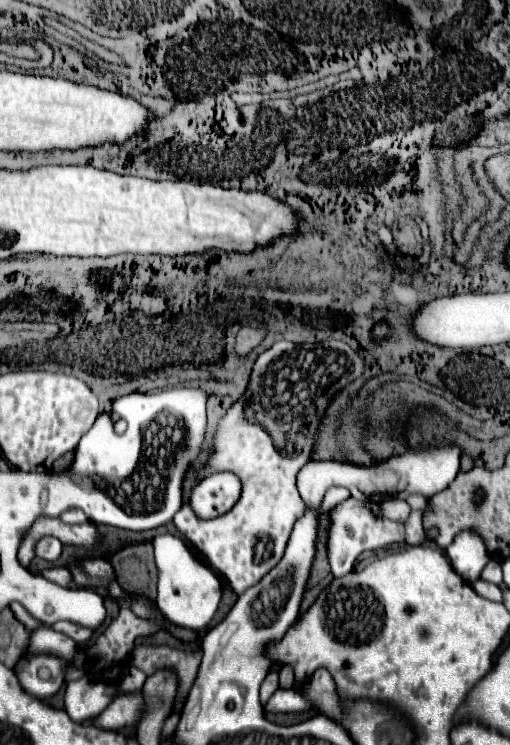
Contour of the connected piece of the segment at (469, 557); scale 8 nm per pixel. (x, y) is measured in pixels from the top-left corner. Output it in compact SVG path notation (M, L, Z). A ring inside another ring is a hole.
M462 530L454 536L454 542L446 548L452 566L468 584L480 578L482 568L488 564L490 554L484 538L474 530Z

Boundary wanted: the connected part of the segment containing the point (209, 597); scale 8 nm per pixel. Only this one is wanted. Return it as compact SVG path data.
M166 532L154 538L154 556L160 570L158 598L156 598L158 608L166 614L170 622L178 624L180 628L188 628L194 632L204 630L204 626L208 626L220 604L222 582L218 574L210 566L204 566L192 554L192 550L184 546L184 540L176 534Z

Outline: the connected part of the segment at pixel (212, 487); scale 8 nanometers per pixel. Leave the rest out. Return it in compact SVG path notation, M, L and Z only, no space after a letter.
M218 472L206 480L202 480L190 494L192 512L202 518L218 518L226 510L230 510L242 492L242 484L232 472Z

